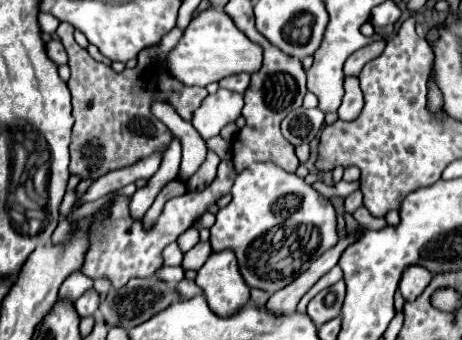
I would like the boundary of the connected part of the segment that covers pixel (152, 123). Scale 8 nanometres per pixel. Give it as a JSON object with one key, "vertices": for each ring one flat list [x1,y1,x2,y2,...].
{"vertices":[[60,23,60,27,56,29,56,35,60,37,60,41,62,41,62,45,68,53,68,67,70,67,68,89,72,93,72,107,74,107,72,109,74,127,72,127,72,143,70,143,70,175,78,175,82,181,88,179,88,177,98,179,98,177,102,177,110,171,128,167,128,165,148,157,150,153,154,153,158,149,166,149,170,145,170,141,172,141,170,129,150,113,150,103,154,99,170,103,182,119,192,119,192,103,202,103,204,97,208,95,208,91,204,87,186,87,180,81,168,77,168,73,164,69,164,55,168,55,168,49,172,49,176,45,176,41,180,41,180,37,184,33,182,29,172,29,160,41,158,49,144,49,138,57,138,67,136,69,124,69,122,73,114,73,108,65,92,59,88,55,88,51,82,49,74,41,72,33,74,33,72,25]]}

